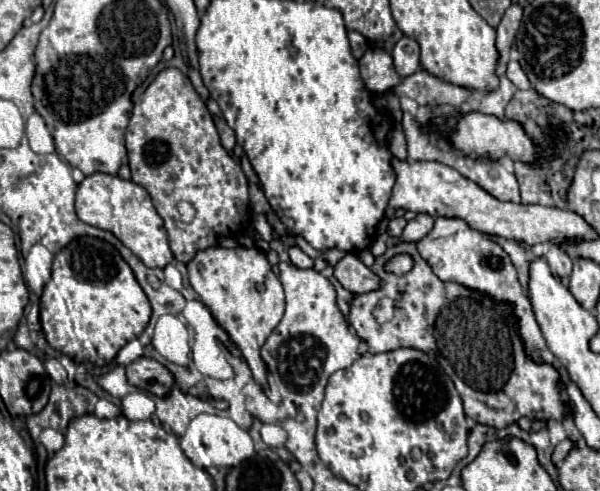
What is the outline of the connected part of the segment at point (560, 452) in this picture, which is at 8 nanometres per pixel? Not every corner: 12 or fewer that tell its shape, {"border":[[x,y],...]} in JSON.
{"border":[[562,440],[554,446],[552,462],[560,468],[574,442]]}

